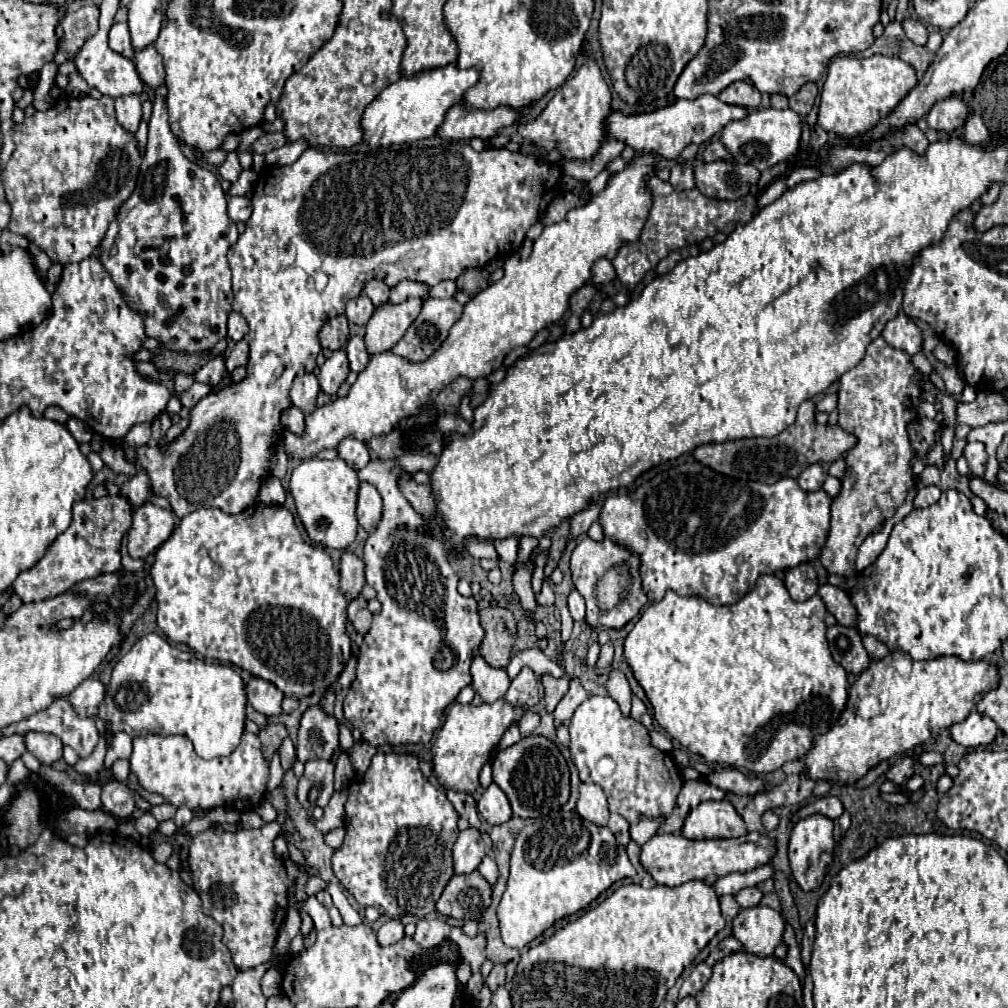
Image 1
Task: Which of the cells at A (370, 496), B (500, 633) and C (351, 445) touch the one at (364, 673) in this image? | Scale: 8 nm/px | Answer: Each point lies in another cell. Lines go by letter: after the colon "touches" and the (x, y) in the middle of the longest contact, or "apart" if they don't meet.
A: touches (381, 500)
B: touches (483, 629)
C: touches (365, 465)

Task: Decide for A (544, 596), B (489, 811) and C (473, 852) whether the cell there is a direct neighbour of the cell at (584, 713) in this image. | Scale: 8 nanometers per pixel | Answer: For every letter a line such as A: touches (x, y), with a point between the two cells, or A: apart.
A: apart
B: apart
C: apart

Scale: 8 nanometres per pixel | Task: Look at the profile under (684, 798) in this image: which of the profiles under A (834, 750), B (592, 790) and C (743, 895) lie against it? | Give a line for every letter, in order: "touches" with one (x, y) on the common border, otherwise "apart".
A: apart
B: apart
C: apart

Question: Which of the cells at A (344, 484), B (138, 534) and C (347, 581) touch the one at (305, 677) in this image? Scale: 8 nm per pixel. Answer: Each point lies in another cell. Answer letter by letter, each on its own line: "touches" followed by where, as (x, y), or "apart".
A: touches (319, 546)
B: touches (168, 536)
C: touches (339, 584)

